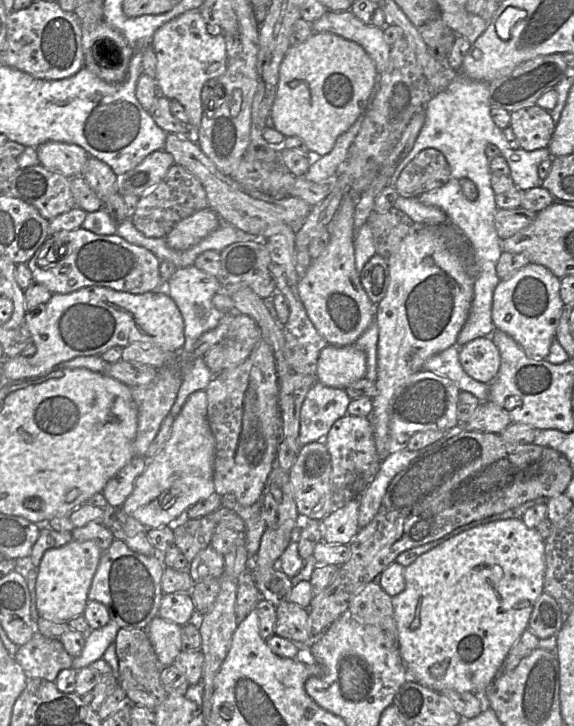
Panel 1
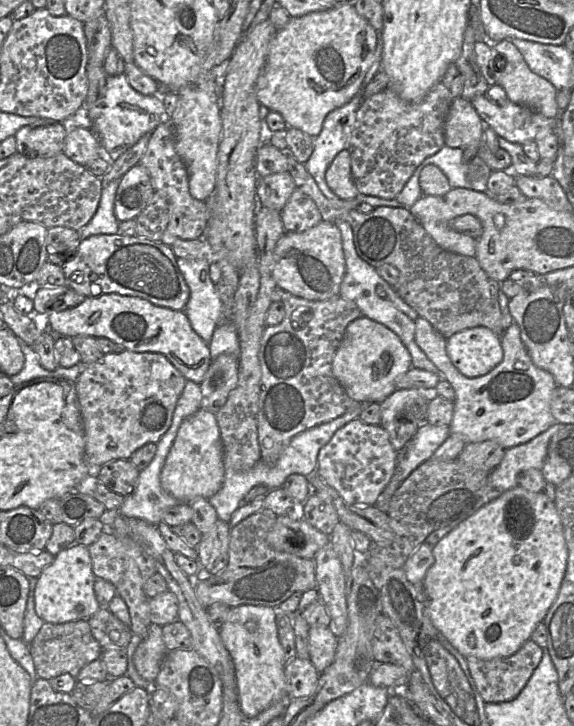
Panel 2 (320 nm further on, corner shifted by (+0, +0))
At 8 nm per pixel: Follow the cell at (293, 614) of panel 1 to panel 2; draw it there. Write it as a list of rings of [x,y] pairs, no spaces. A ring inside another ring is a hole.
[[[312,626],[308,633],[308,651],[312,664],[321,674],[333,662],[338,644],[329,626]]]

